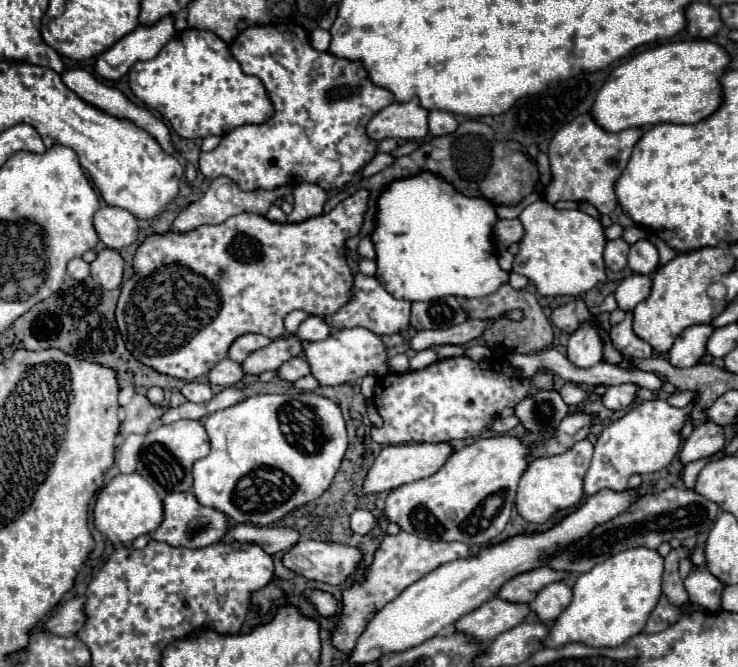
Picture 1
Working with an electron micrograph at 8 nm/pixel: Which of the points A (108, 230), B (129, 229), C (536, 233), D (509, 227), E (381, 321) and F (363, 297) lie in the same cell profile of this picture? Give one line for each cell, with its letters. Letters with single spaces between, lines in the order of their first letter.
A B
C
D
E F

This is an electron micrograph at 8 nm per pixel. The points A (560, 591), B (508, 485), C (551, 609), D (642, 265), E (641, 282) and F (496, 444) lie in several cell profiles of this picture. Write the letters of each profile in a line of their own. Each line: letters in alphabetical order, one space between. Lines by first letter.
A C
B F
D
E

